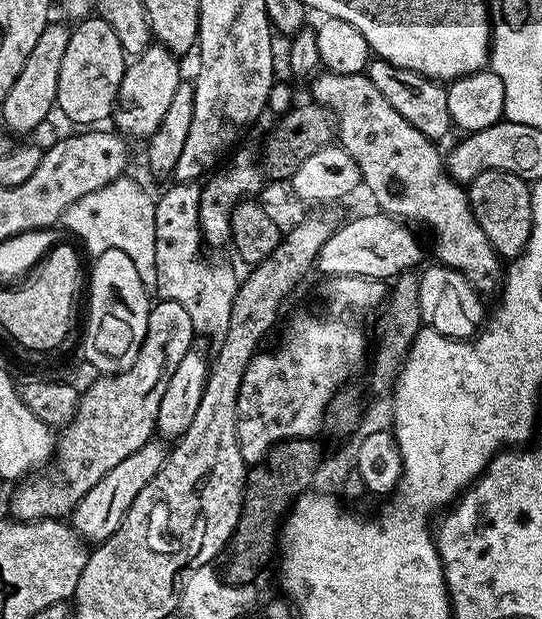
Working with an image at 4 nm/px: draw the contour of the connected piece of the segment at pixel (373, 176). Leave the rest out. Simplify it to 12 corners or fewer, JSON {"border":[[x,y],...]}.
{"border":[[321,73],[364,190],[433,234],[440,266],[496,292],[503,259],[438,144],[368,74]]}

